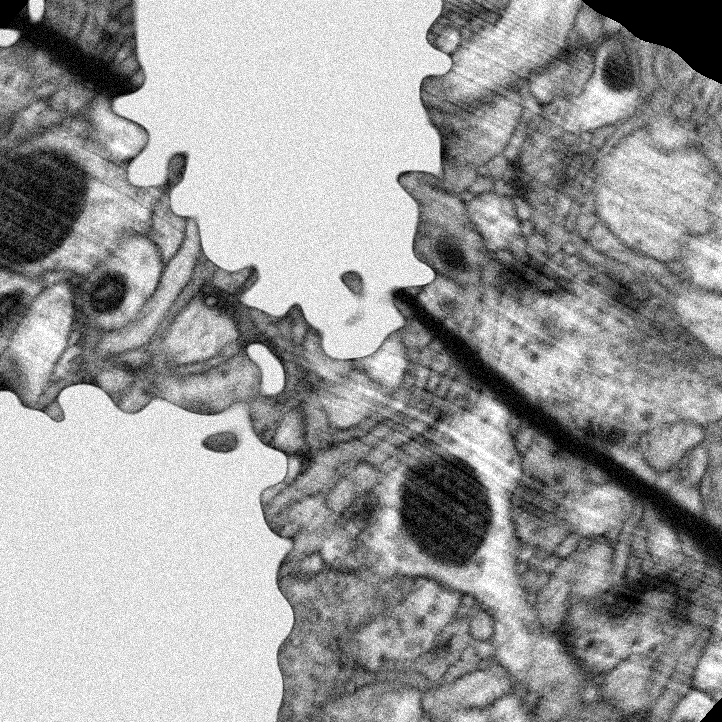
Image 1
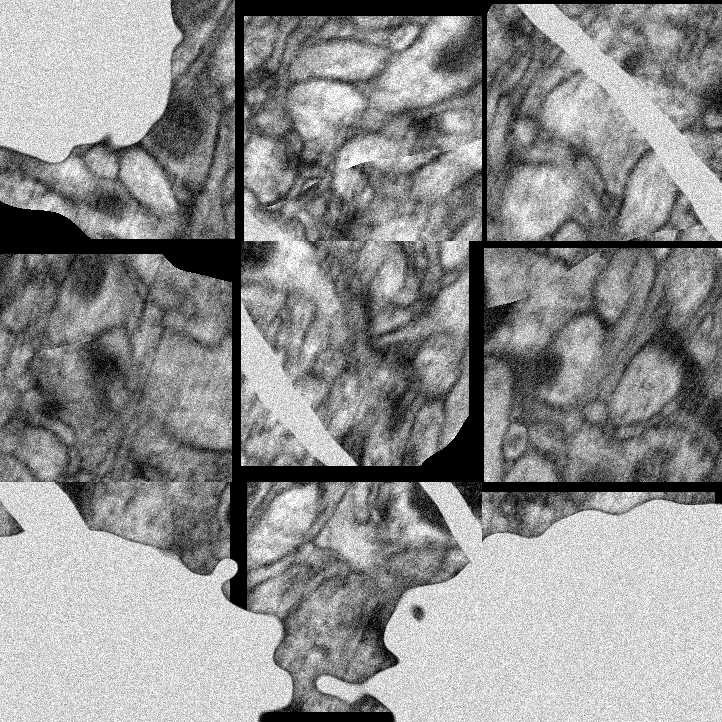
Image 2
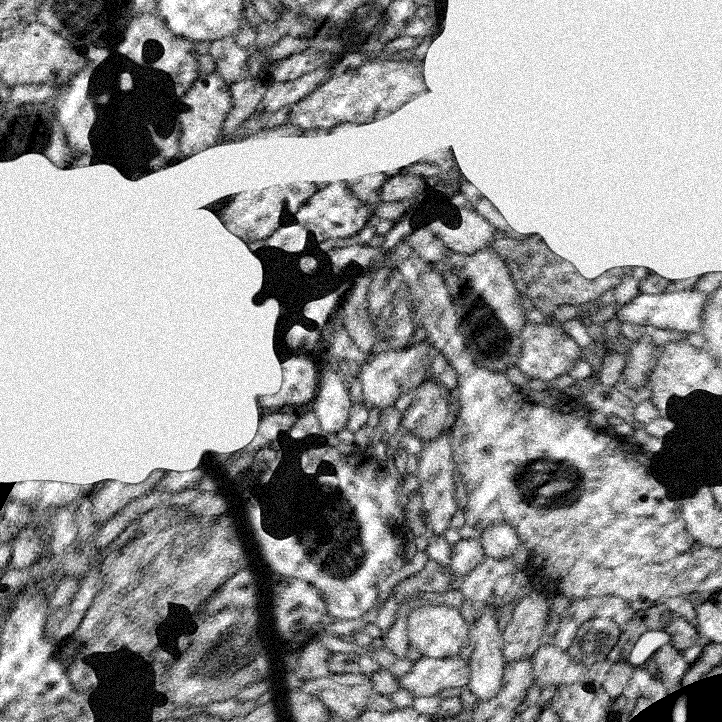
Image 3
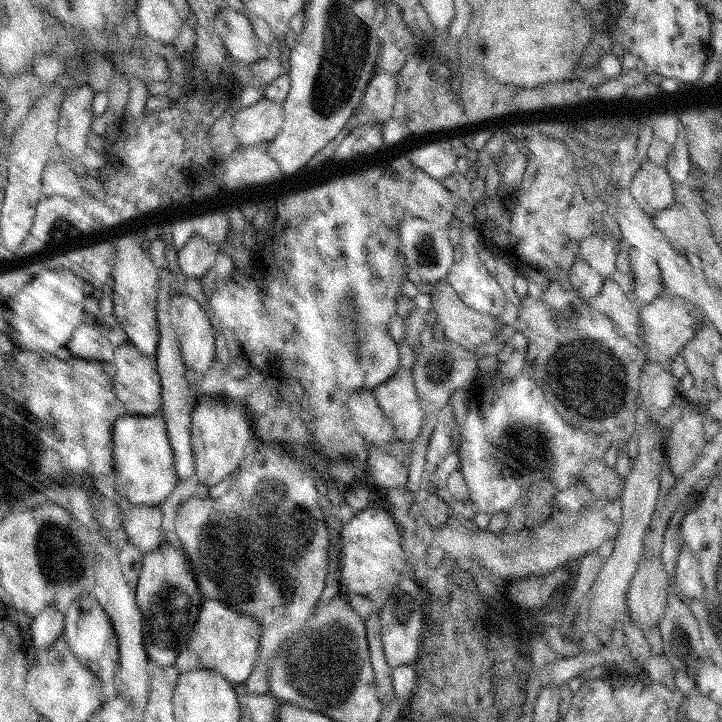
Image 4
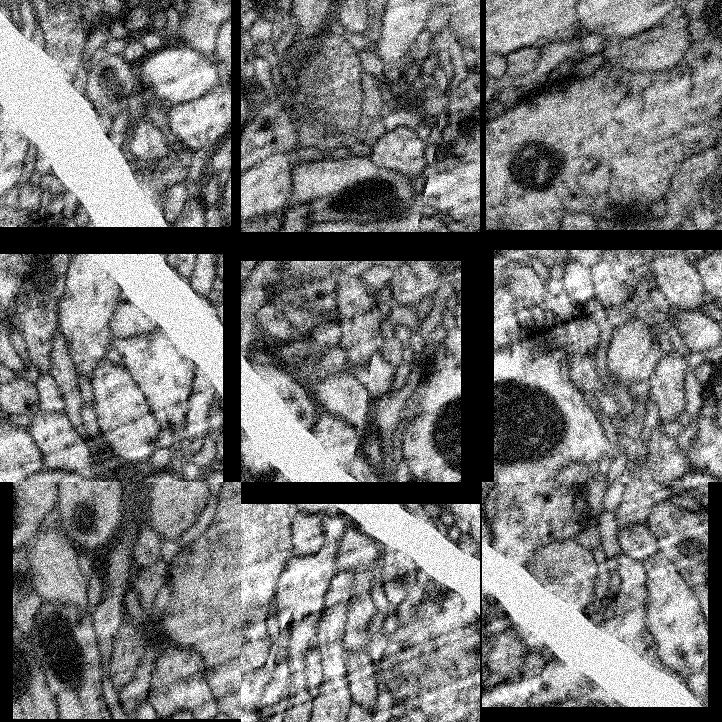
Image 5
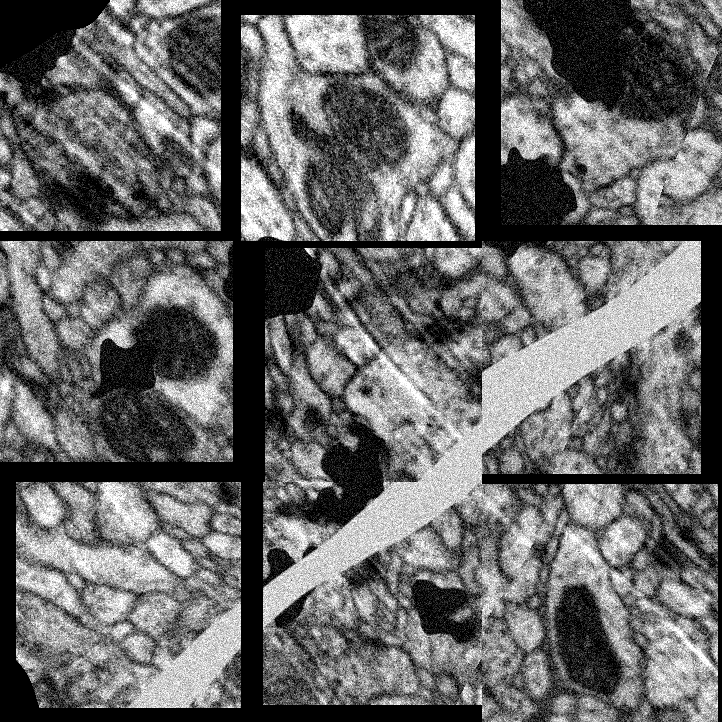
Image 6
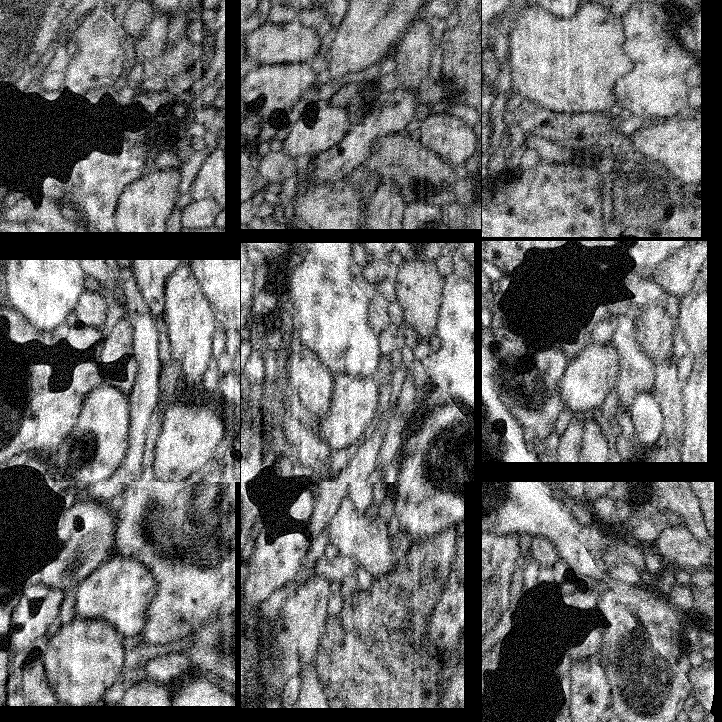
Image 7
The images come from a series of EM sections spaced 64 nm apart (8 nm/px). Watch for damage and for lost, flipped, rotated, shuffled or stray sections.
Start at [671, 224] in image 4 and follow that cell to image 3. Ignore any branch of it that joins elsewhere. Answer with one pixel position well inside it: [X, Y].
[583, 708]

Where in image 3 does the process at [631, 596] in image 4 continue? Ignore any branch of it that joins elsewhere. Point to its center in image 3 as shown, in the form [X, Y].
[307, 715]

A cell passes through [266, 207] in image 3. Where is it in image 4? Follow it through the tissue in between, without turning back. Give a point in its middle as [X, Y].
[196, 338]

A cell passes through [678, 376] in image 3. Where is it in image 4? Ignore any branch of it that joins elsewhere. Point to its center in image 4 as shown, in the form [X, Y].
[538, 35]

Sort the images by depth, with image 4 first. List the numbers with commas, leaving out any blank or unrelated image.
4, 6, 2, 7, 1, 5, 3

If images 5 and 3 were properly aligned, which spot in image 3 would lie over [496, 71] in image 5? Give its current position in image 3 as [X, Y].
[643, 413]

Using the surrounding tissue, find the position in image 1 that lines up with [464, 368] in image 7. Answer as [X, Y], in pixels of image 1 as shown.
[491, 440]

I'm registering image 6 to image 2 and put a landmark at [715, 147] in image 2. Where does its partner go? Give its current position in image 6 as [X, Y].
[581, 390]

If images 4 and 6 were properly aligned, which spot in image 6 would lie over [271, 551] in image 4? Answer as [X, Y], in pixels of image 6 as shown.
[338, 162]

